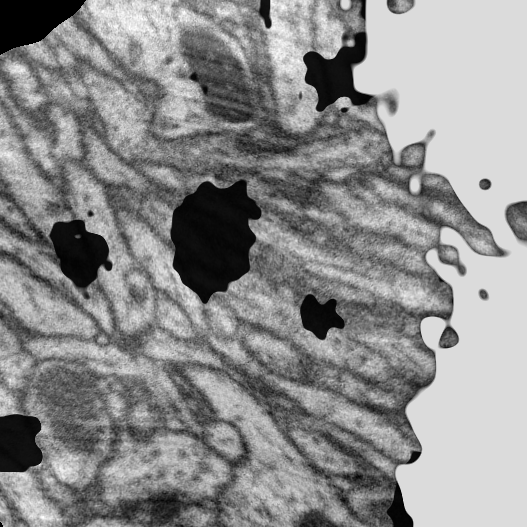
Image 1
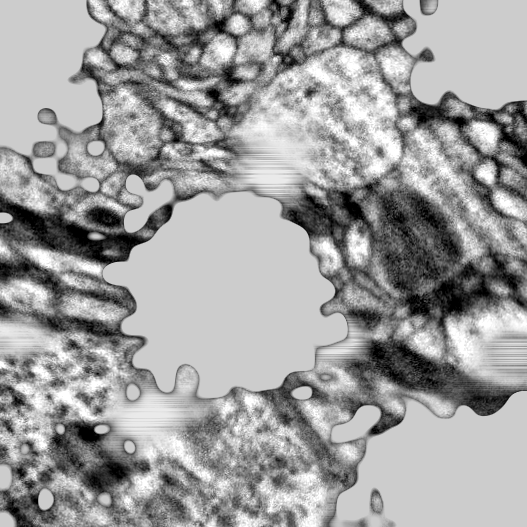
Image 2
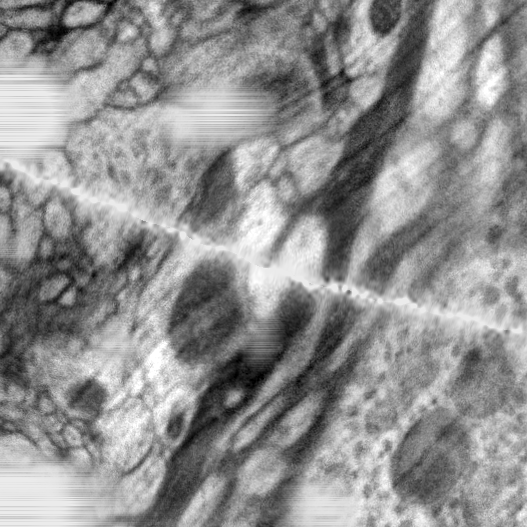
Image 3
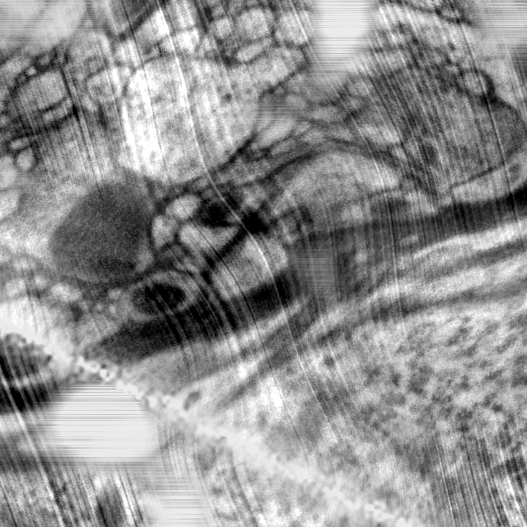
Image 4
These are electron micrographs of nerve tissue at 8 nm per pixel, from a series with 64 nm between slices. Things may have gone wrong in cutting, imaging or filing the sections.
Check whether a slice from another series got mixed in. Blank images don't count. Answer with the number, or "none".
1

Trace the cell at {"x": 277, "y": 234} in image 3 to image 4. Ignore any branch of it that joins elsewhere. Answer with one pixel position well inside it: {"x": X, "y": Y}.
{"x": 198, "y": 235}

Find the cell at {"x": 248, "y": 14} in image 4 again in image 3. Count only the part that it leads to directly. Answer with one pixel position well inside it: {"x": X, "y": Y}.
{"x": 29, "y": 225}

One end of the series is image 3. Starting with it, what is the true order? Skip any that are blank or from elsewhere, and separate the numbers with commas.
3, 2, 4

